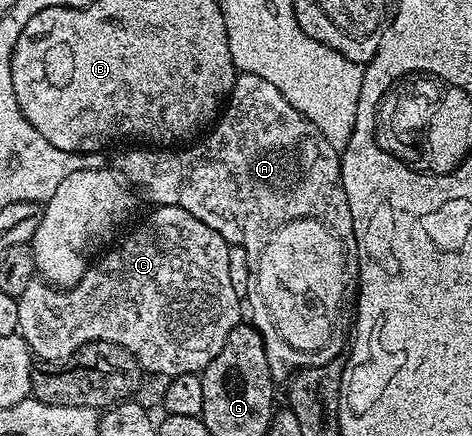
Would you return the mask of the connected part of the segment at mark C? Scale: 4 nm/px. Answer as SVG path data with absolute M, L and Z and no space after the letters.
M161 204L151 210L153 212L124 241L113 243L99 259L89 264L86 274L73 288L54 288L47 282L33 282L16 297L18 334L28 343L37 361L71 360L82 345L95 340L122 346L134 354L145 373L157 372L170 377L203 373L204 368L218 358L218 350L226 343L226 334L242 320L242 300L234 294L230 282L229 244L218 230L210 230L206 222L198 222L194 214L178 206Z

